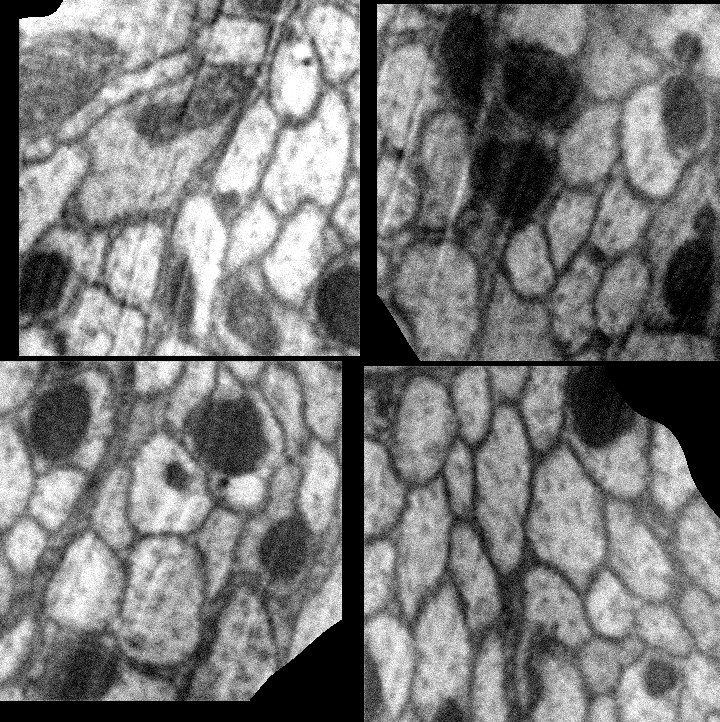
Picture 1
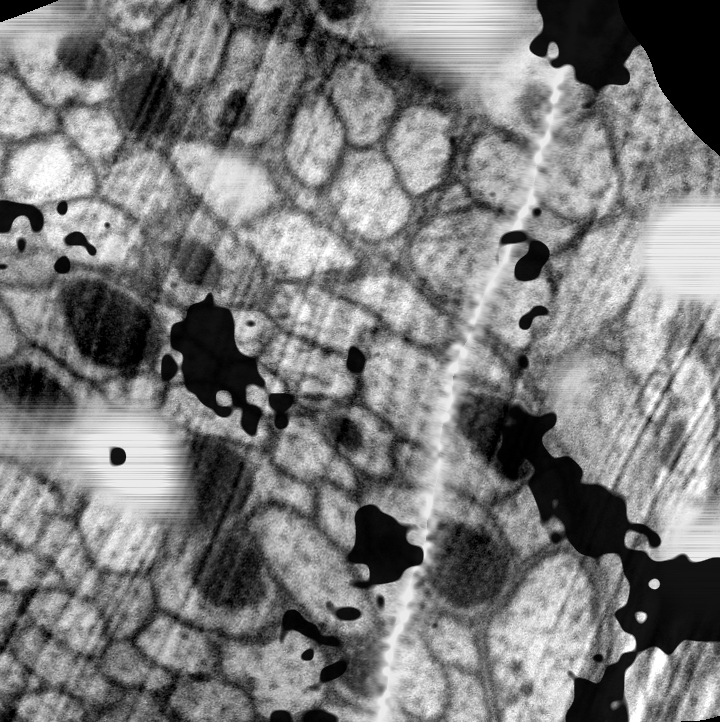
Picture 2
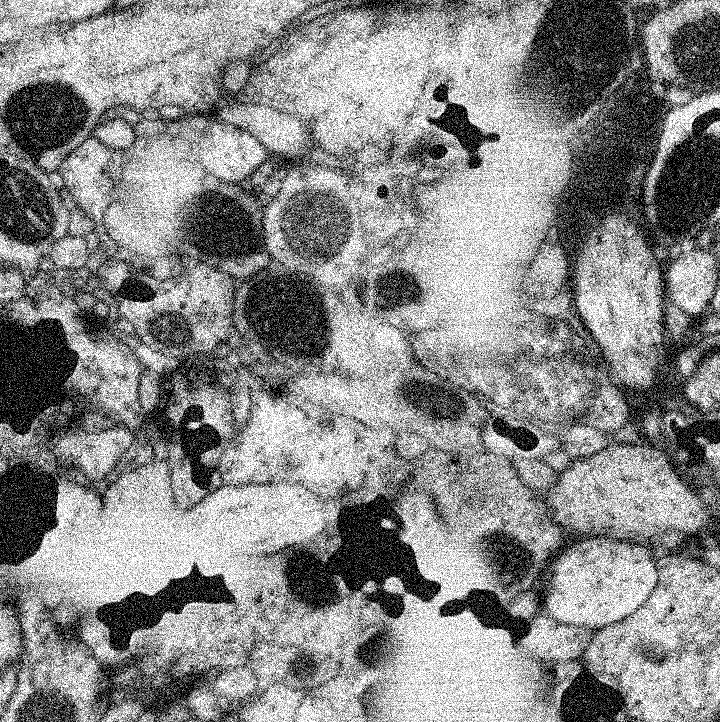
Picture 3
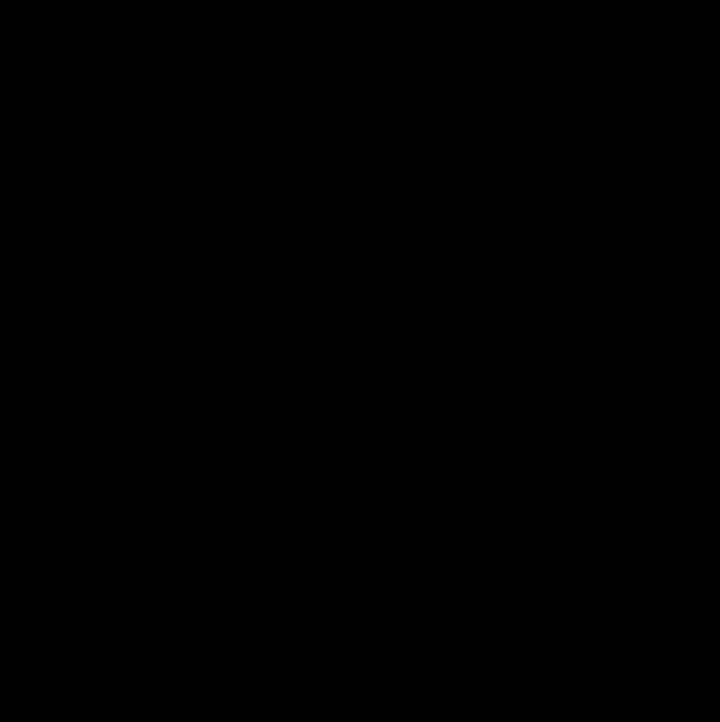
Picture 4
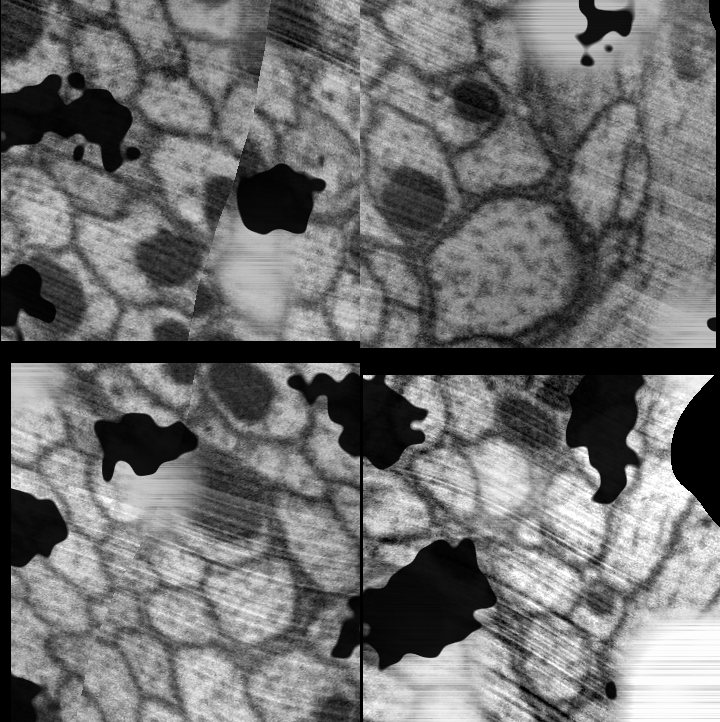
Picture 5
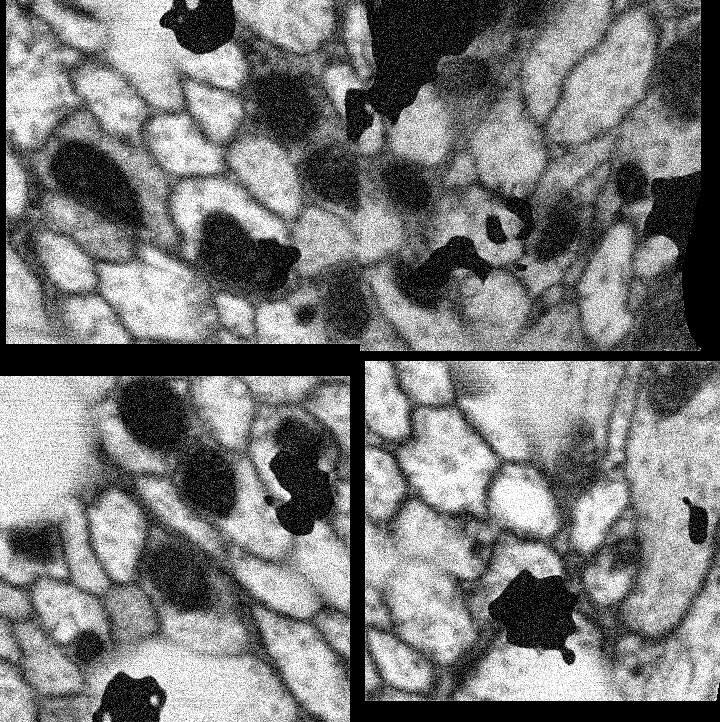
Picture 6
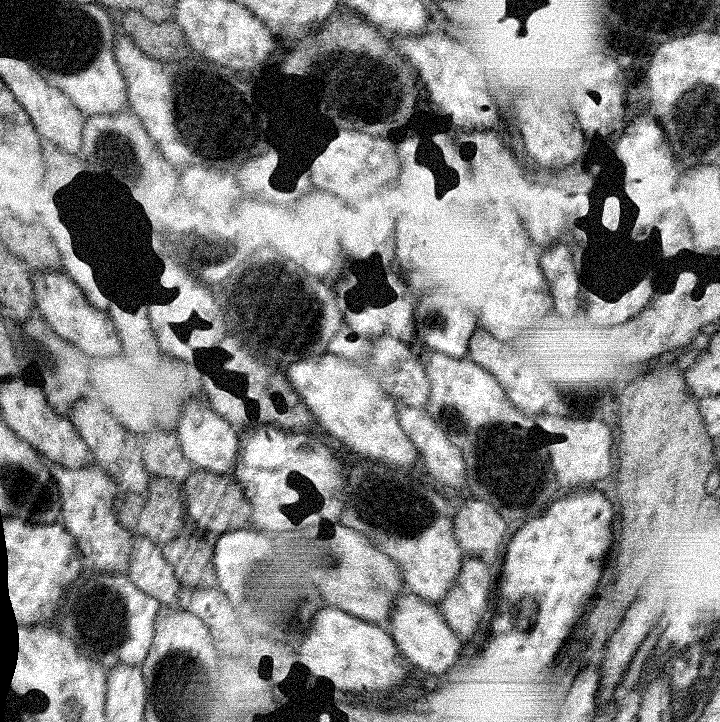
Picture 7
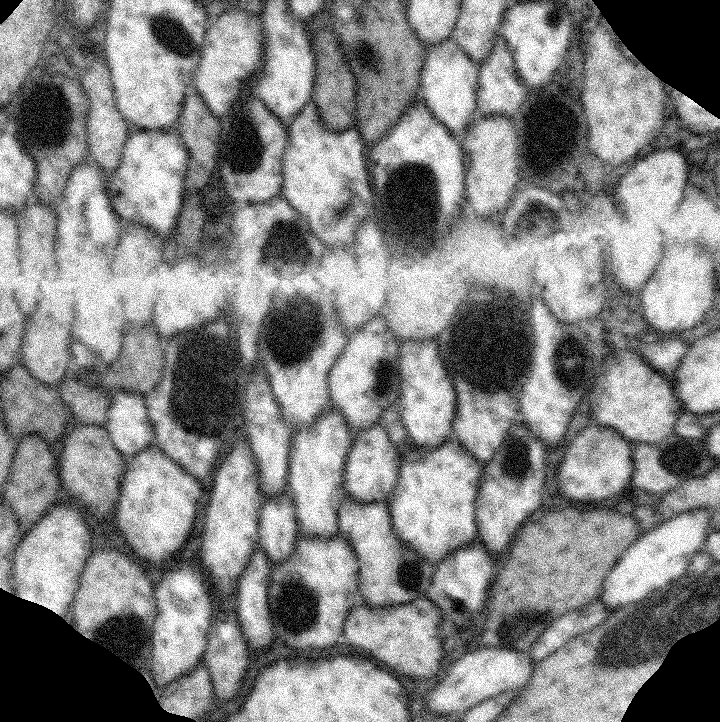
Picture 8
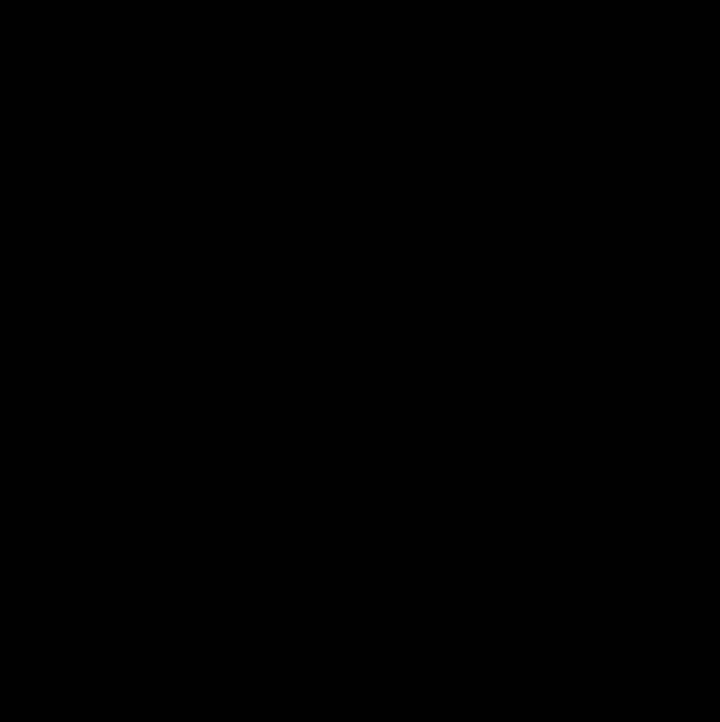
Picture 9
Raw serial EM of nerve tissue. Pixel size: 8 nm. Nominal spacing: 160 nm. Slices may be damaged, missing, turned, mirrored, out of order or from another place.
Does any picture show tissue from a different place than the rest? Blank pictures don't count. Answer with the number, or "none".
3

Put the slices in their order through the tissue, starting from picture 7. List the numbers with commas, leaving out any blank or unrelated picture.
7, 2, 5, 8, 6, 1

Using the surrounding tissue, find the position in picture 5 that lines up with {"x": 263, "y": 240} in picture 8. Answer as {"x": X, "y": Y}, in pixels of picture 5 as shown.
{"x": 170, "y": 390}

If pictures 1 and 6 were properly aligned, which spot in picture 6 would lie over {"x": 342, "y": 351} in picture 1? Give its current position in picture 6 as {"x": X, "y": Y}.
{"x": 289, "y": 409}

